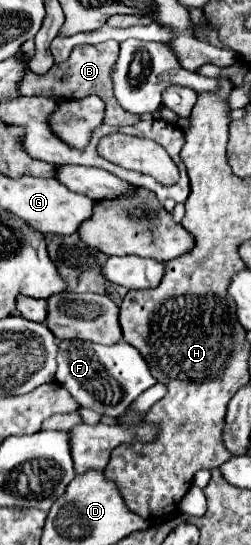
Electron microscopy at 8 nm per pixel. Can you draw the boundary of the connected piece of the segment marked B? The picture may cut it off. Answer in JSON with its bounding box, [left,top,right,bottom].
[18,40,140,126]

